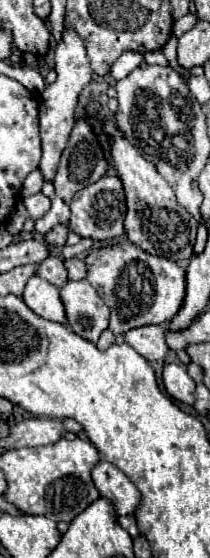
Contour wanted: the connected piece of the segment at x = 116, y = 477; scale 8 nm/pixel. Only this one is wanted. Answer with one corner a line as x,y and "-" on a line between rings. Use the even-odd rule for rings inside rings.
100,460
92,470
92,480
100,496
112,502
118,516
132,516
134,508
142,504
142,494
138,488
134,488
130,478
110,462

